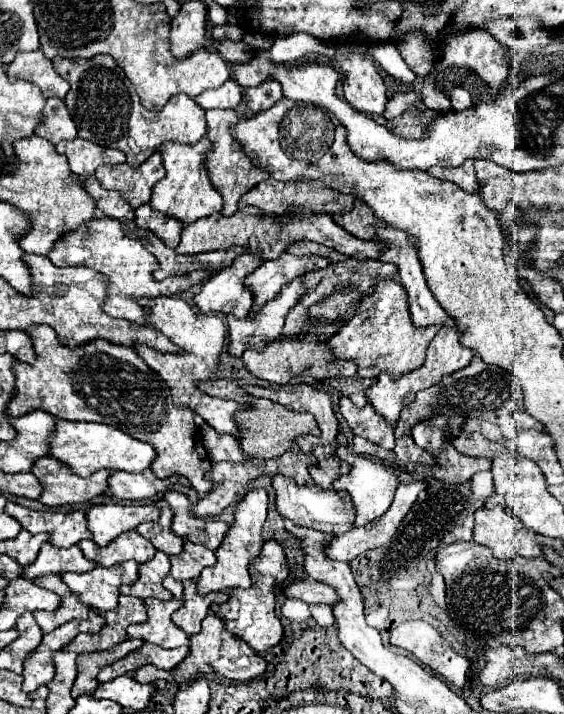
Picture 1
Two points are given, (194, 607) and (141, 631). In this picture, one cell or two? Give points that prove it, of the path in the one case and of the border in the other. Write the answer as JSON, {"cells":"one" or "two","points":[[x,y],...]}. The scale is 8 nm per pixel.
{"cells":"two","points":[[182,599],[184,605],[171,615],[171,619],[177,627],[183,629],[190,636]]}

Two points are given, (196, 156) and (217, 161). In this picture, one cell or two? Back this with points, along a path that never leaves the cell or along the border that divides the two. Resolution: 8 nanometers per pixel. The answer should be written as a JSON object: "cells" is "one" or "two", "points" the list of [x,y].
{"cells":"two","points":[[206,134],[212,143],[212,149],[208,154],[206,162],[207,171],[213,187],[223,198],[222,212]]}

